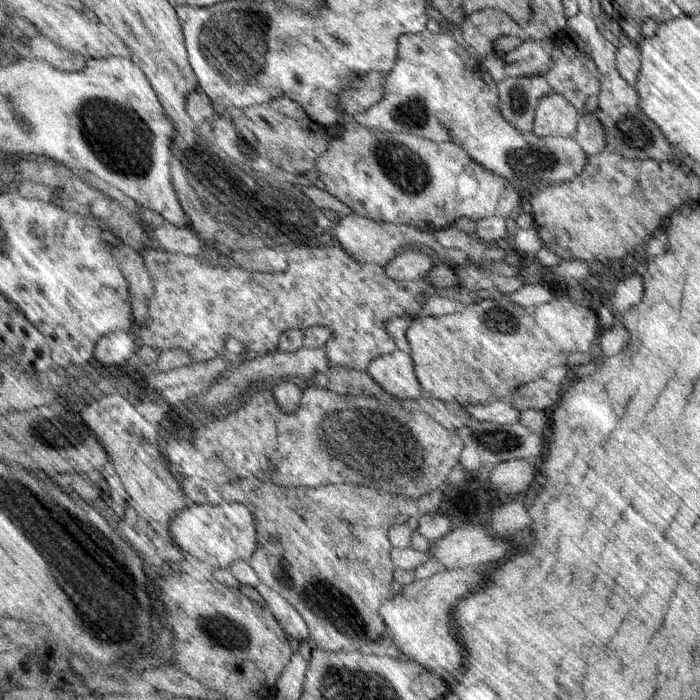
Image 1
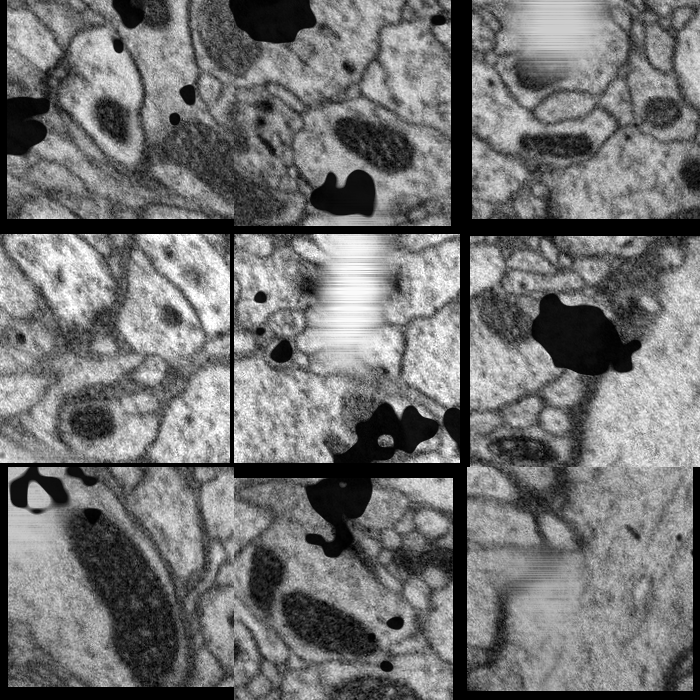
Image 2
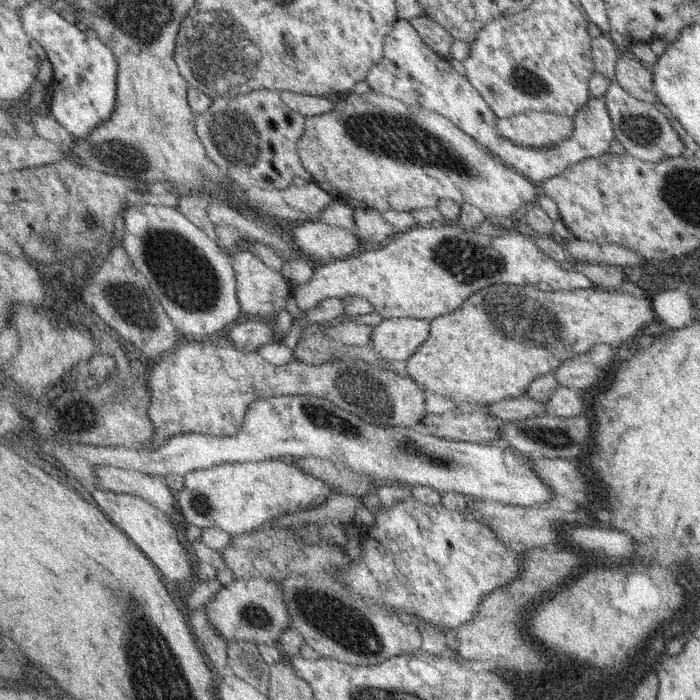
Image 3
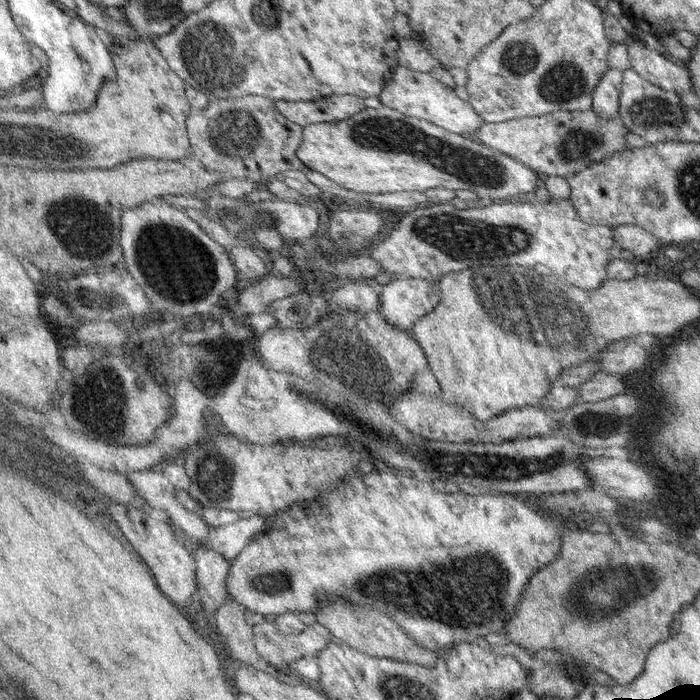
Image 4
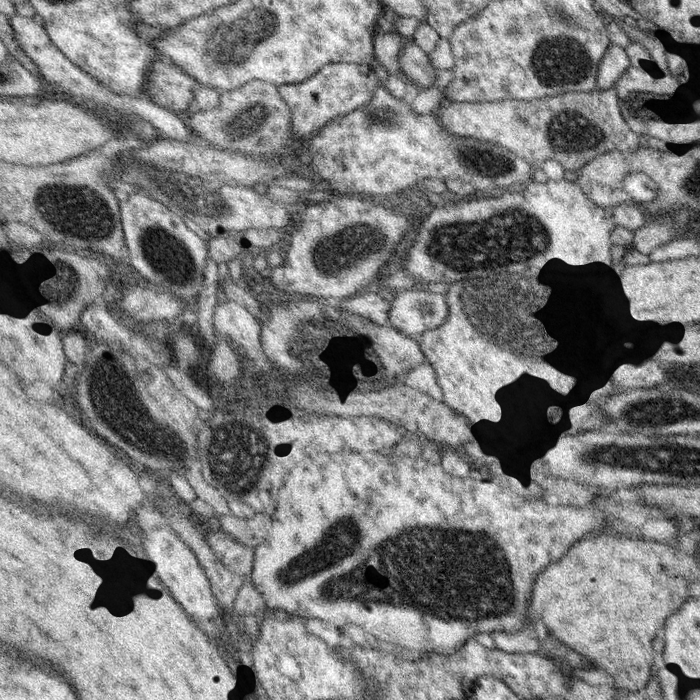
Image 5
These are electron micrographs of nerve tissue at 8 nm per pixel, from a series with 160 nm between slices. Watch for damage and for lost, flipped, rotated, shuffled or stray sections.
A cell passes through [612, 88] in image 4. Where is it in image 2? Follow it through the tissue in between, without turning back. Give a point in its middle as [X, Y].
[415, 78]

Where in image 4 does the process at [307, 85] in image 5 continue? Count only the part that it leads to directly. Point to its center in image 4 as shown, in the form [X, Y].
[337, 109]

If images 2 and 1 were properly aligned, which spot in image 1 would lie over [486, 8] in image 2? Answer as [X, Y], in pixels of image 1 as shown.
[479, 19]

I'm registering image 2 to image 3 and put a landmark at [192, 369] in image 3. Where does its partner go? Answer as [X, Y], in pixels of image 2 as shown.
[200, 361]

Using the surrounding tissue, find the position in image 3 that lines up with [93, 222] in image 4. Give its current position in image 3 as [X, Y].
[90, 210]

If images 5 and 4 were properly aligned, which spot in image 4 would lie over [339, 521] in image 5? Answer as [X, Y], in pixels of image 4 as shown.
[330, 517]

